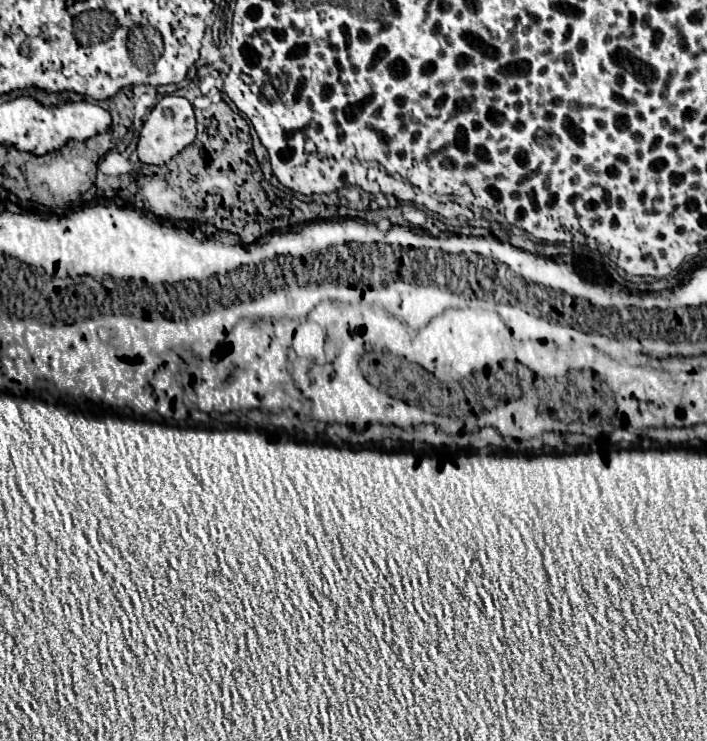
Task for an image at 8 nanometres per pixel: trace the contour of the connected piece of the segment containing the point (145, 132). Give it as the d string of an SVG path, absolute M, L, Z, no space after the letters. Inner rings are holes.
M167 95L157 103L157 107L143 123L137 155L139 155L139 161L145 165L165 165L193 141L195 141L195 115L193 115L191 103L185 97Z

